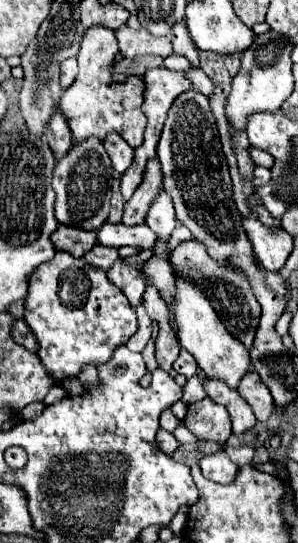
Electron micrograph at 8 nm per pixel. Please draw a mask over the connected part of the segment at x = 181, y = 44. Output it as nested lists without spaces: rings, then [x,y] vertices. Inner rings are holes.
[[[176,23],[176,27],[172,27],[170,39],[172,39],[172,45],[174,45],[174,53],[184,55],[194,67],[198,67],[198,49],[194,47],[184,23]]]

